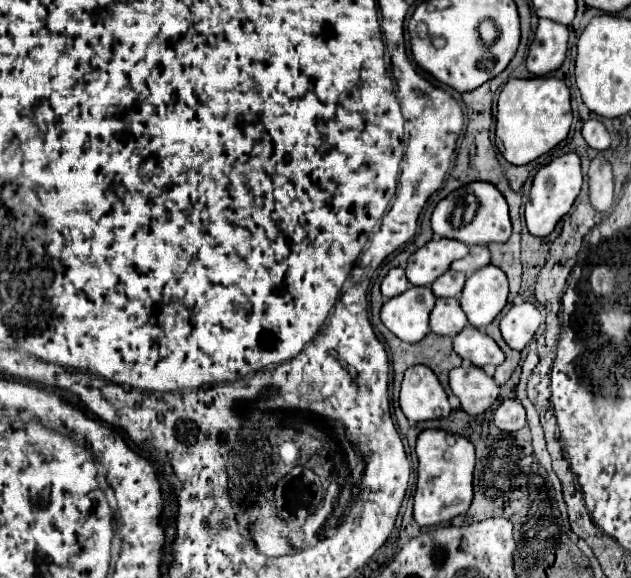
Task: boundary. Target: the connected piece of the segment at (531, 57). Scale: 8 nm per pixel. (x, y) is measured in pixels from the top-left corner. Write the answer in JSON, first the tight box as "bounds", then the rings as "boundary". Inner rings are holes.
{"bounds":[526,20,568,76],"boundary":[[[540,20],[534,42],[526,56],[526,66],[534,76],[546,76],[558,70],[568,50],[568,28],[552,20]]]}

